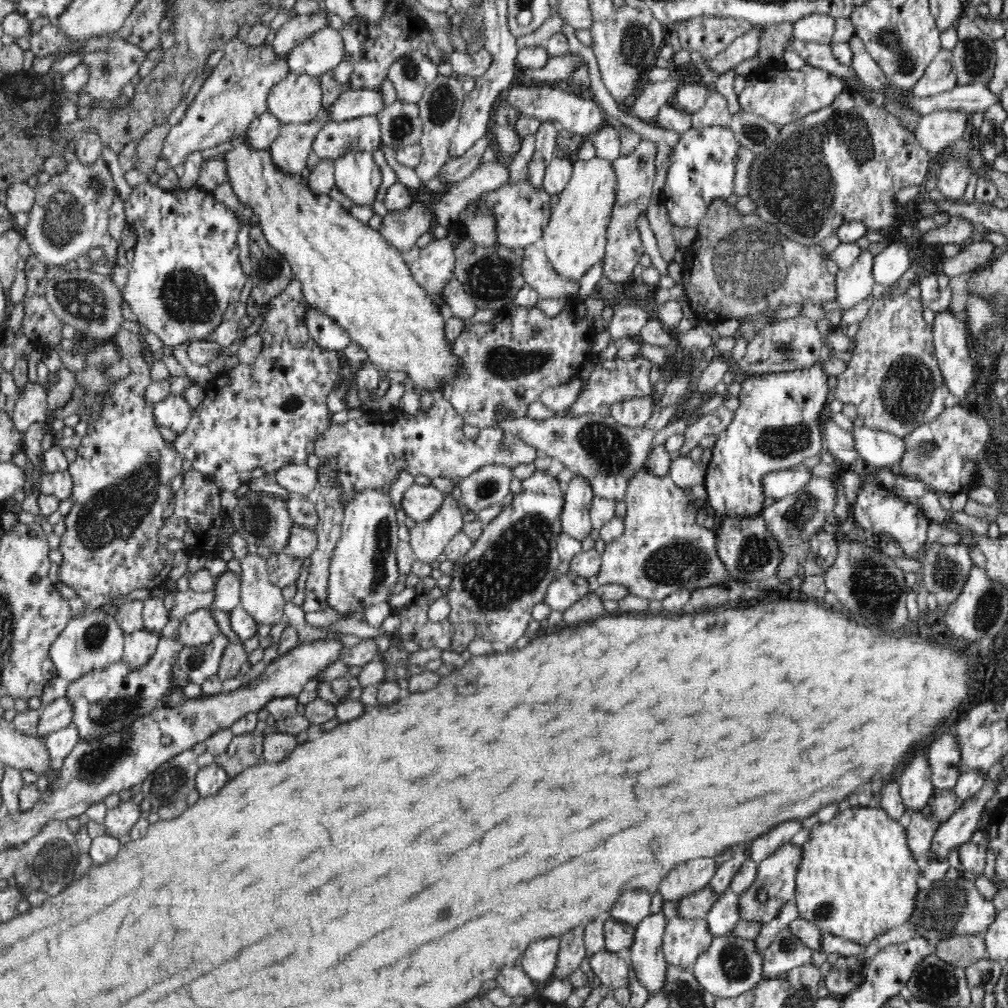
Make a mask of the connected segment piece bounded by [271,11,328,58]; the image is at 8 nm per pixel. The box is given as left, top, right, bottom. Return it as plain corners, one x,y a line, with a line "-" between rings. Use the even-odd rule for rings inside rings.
321,11
318,14
298,15
295,19
288,19
281,23
271,49
276,58
284,58
296,45
304,41
306,37
312,36
316,30
328,26
326,13

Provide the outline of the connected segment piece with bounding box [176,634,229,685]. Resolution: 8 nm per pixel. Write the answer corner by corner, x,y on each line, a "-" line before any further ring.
221,634
206,646
182,646
177,654
176,664
181,672
186,672
189,682
202,684
214,674
217,674
228,638

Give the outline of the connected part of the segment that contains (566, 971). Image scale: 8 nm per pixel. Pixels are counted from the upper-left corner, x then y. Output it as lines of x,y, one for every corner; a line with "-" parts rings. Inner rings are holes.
571,930
559,937
559,951
557,954
554,978
564,979
579,970
582,960
587,956
584,952
585,940
582,932
576,934
576,930

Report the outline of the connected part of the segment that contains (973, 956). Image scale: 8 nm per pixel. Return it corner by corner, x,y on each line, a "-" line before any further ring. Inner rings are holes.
964,935
949,937
936,945
936,954
940,959
963,969
977,960
987,958
985,949
985,935

